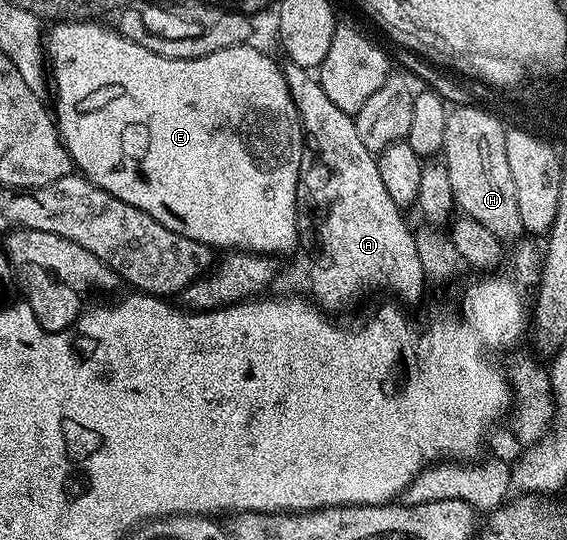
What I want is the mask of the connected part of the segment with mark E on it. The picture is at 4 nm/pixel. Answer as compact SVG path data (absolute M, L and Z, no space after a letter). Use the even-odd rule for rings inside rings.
M72 21L73 23L57 23L53 28L48 28L47 38L45 39L45 49L47 52L47 67L51 72L51 83L57 86L57 111L55 107L55 122L57 131L61 135L61 144L67 149L67 153L73 159L74 168L80 174L84 175L99 189L103 189L107 193L111 193L115 197L119 197L119 201L127 201L127 205L135 205L135 209L143 209L143 213L147 213L151 217L155 217L155 221L159 221L159 225L163 225L167 229L171 229L175 233L179 233L183 237L191 237L191 241L199 241L205 243L211 249L236 249L238 251L257 252L261 255L280 256L280 251L285 251L289 246L298 242L297 234L297 217L295 214L295 196L297 194L297 182L299 181L299 173L301 172L301 155L305 151L305 137L301 134L301 121L297 118L297 110L291 101L291 95L287 89L285 75L282 68L273 61L269 55L264 55L259 48L254 45L242 45L239 47L228 47L227 49L219 49L215 53L207 53L203 57L195 57L194 59L172 59L171 57L163 57L159 53L151 53L151 49L147 49L143 45L139 45L135 41L131 41L127 37L123 37L121 32L112 26L104 27L101 23L91 23L92 21Z

